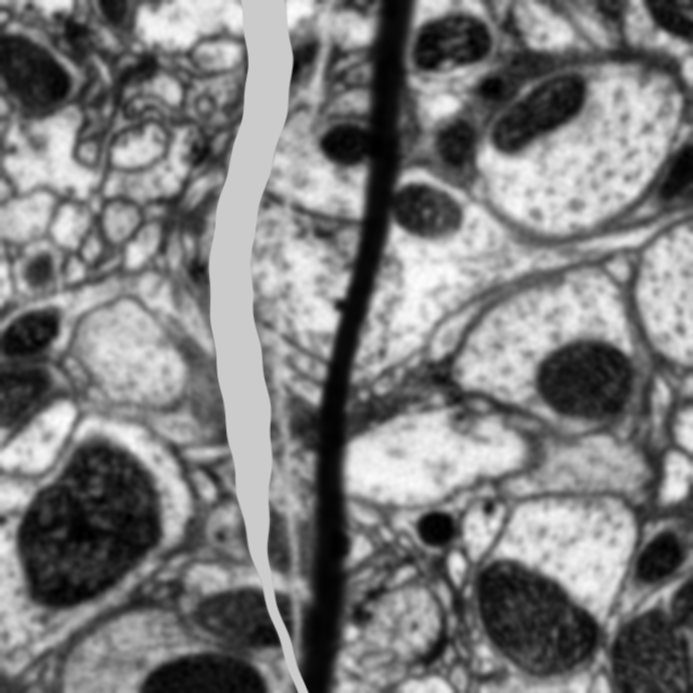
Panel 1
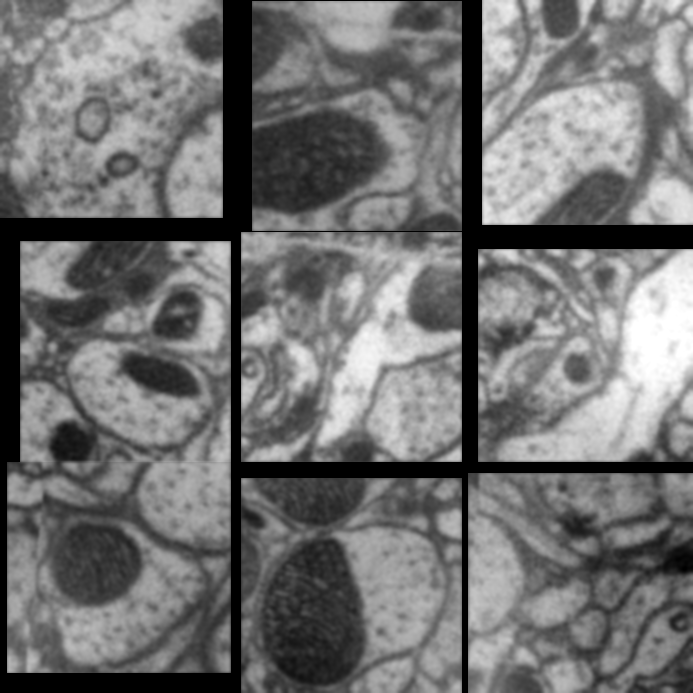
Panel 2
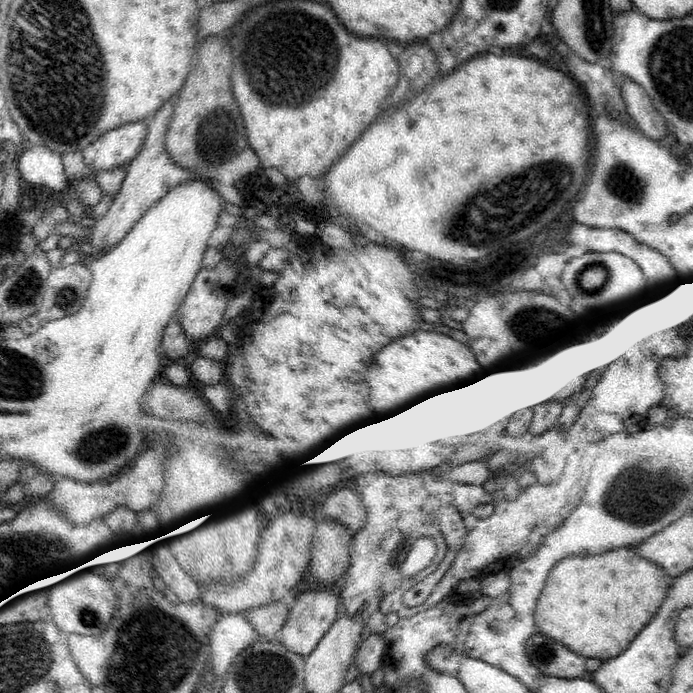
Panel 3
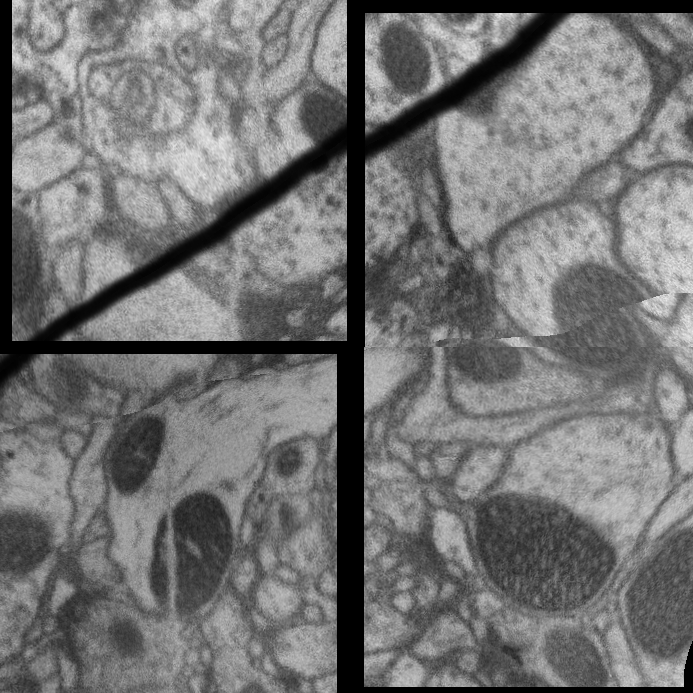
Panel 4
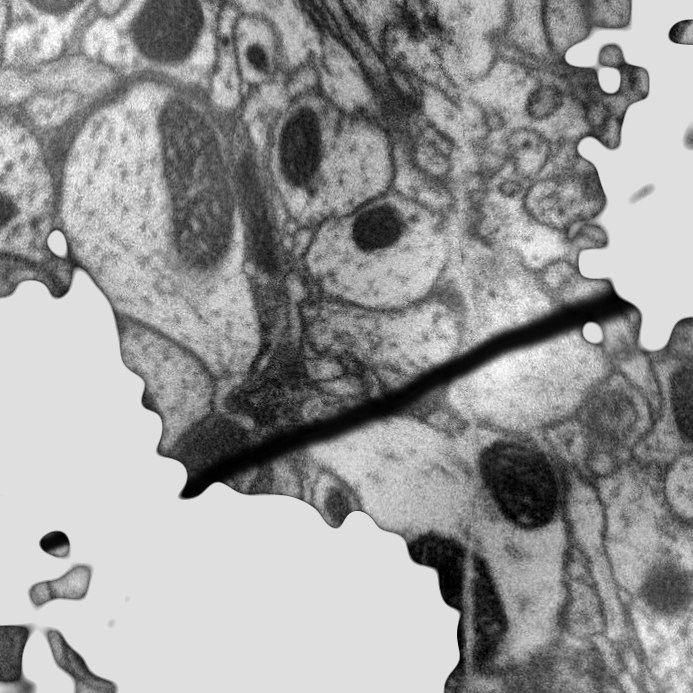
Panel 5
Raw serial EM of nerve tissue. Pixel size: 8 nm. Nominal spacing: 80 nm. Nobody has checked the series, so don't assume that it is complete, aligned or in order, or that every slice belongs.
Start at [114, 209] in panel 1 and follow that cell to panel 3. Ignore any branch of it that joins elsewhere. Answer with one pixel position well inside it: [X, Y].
[330, 554]

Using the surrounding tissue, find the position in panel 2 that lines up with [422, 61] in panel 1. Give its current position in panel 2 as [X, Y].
[163, 338]

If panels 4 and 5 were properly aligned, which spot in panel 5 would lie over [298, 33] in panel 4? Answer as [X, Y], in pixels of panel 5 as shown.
[413, 143]

